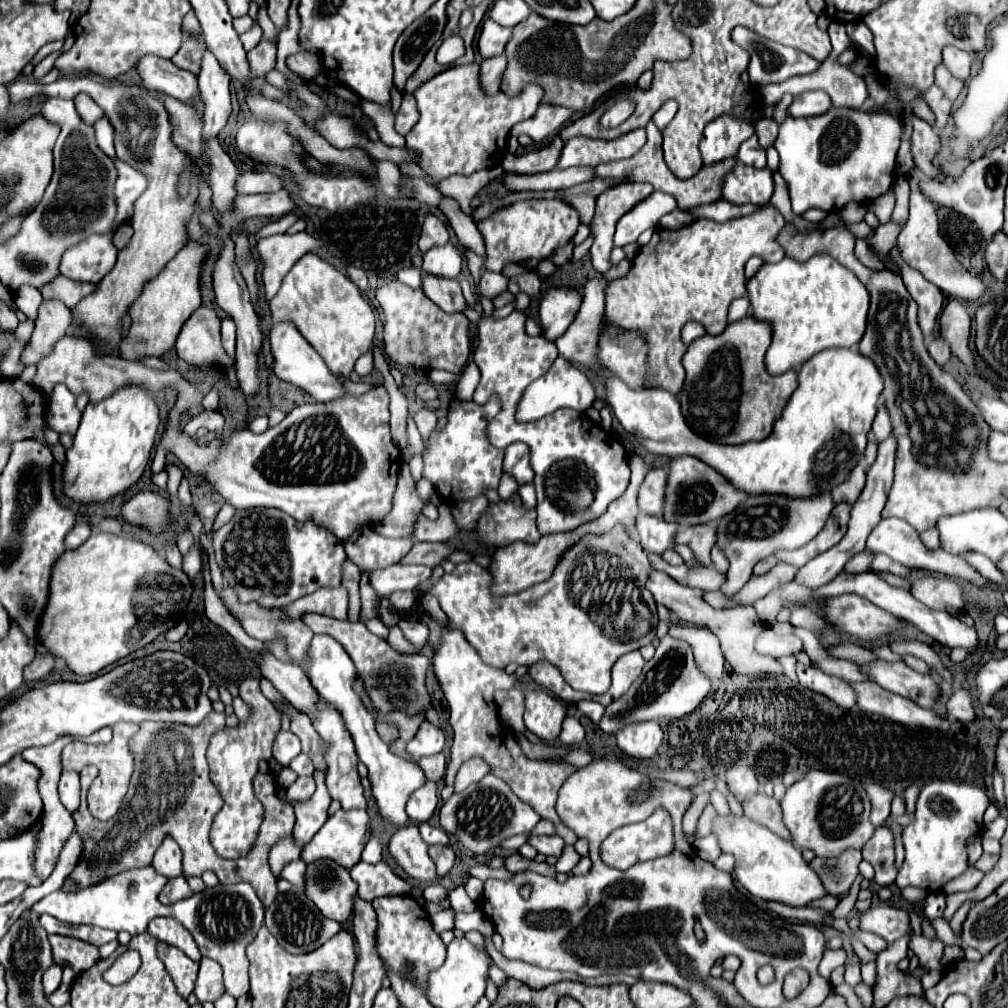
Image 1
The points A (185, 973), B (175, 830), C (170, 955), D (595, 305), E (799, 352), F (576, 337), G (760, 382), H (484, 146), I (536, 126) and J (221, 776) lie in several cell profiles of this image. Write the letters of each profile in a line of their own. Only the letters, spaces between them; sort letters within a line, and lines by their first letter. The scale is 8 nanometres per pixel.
A C
B
D F
E
G
H
I
J

